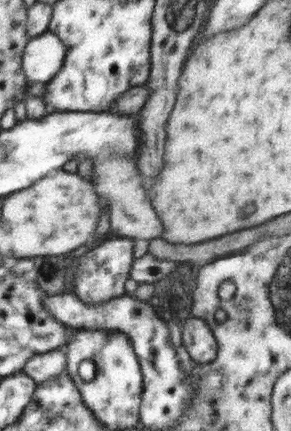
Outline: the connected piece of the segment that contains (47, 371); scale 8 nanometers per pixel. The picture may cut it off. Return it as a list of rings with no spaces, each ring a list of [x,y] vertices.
[[[54,350],[43,354],[33,356],[23,371],[27,375],[32,376],[37,384],[45,384],[49,380],[55,380],[57,376],[68,372],[67,368],[67,353],[65,350]]]

